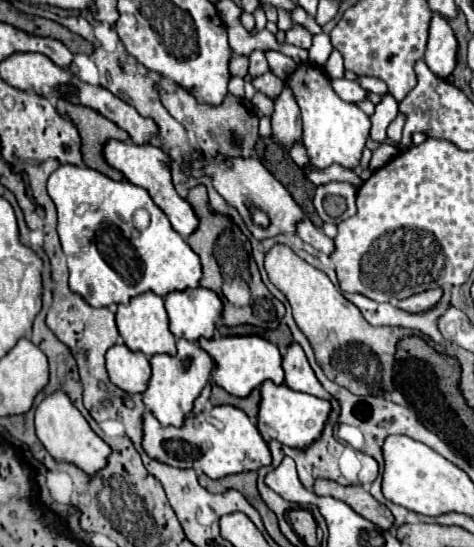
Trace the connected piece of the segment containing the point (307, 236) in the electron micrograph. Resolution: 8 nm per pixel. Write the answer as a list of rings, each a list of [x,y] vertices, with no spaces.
[[[302,219],[302,221],[296,223],[296,235],[298,235],[302,241],[310,243],[314,249],[318,249],[318,251],[322,251],[322,253],[326,253],[326,255],[332,253],[332,247],[334,247],[332,239],[328,239],[320,229],[316,229],[310,219]]]

